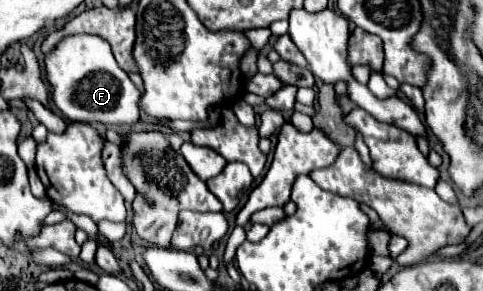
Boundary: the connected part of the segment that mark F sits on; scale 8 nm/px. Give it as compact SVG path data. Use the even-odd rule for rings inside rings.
M89 34L63 38L53 48L53 54L45 56L45 70L53 92L51 100L69 120L101 124L135 124L139 120L141 92L133 86L127 72L117 66L109 42L103 38Z

